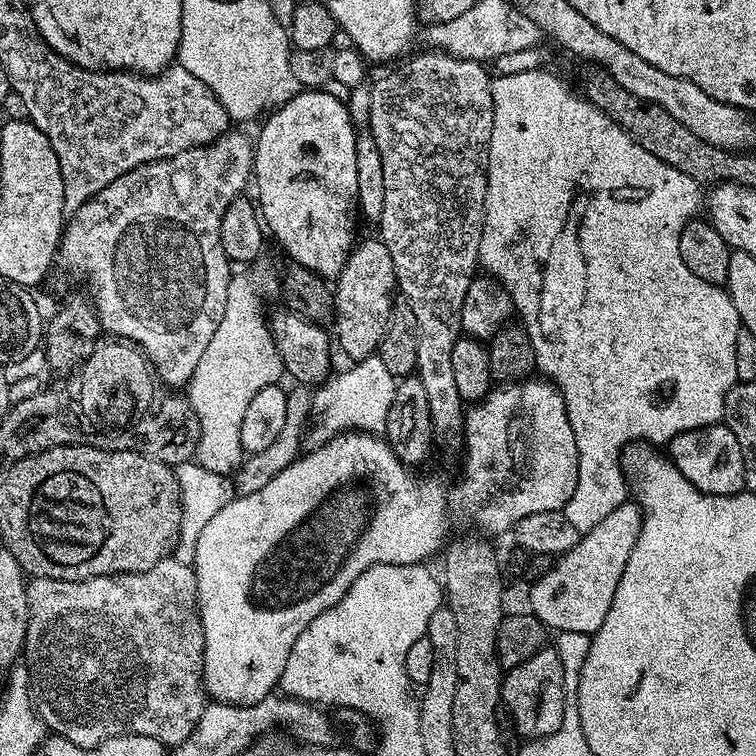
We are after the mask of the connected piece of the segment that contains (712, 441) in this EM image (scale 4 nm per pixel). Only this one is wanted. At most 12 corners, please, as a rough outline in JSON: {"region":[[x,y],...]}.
{"region":[[727,424],[670,442],[671,463],[711,496],[745,491],[742,450]]}

